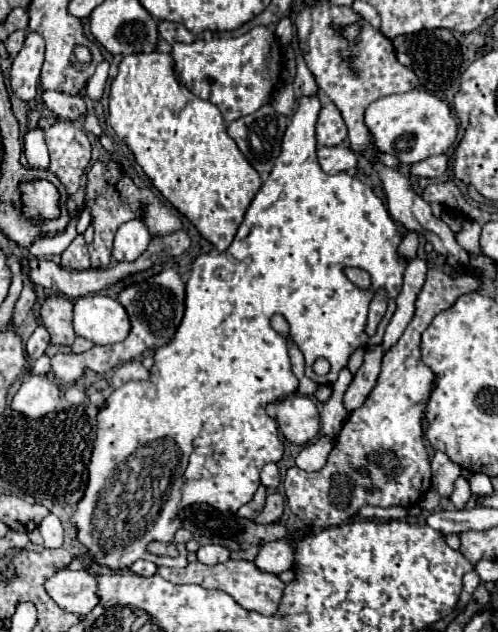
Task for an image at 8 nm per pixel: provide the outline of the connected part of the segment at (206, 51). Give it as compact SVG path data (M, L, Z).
M253 27L249 33L231 39L215 37L211 41L197 39L191 45L175 43L171 55L183 85L193 95L217 105L227 123L255 113L263 103L269 103L275 85L281 80L279 72L272 69L283 60L280 42L269 27Z

